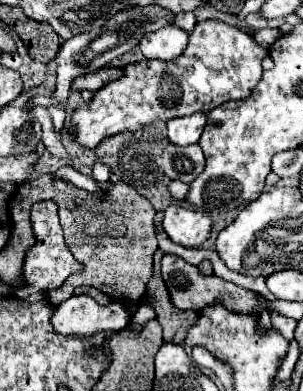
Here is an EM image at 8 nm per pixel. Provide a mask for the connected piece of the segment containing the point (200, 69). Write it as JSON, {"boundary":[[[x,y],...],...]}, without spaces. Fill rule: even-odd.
{"boundary":[[[199,21],[189,45],[175,61],[139,61],[125,67],[125,75],[93,93],[89,105],[75,111],[71,133],[85,149],[95,149],[105,137],[121,131],[137,131],[155,119],[173,119],[193,113],[209,113],[231,99],[245,99],[261,81],[261,61],[267,51],[239,27],[223,21]]]}

